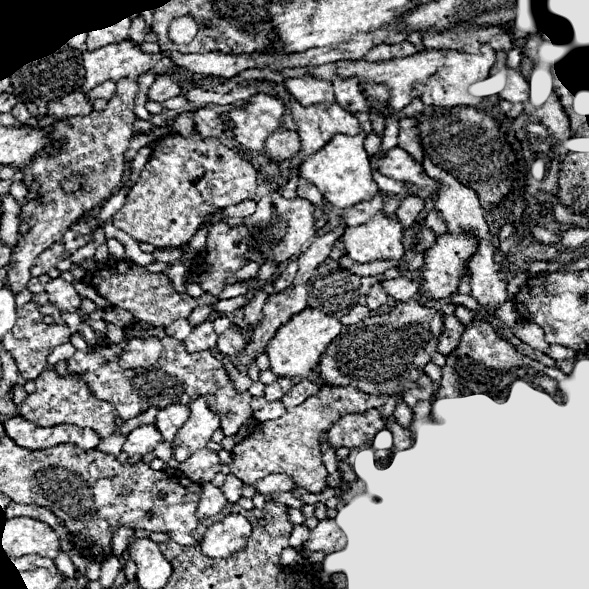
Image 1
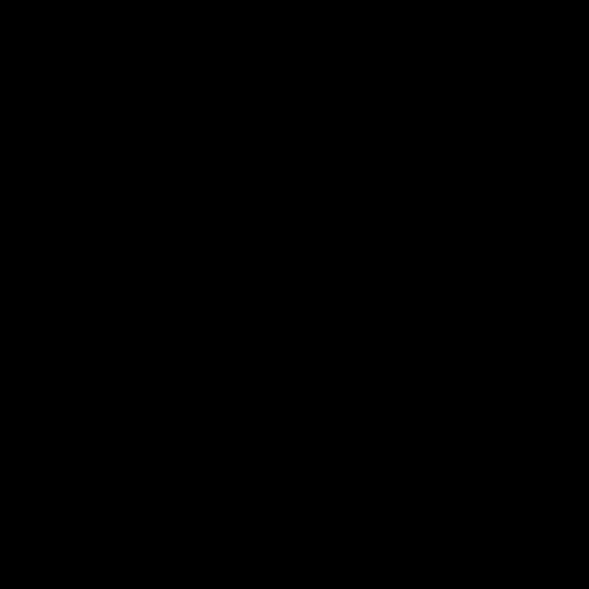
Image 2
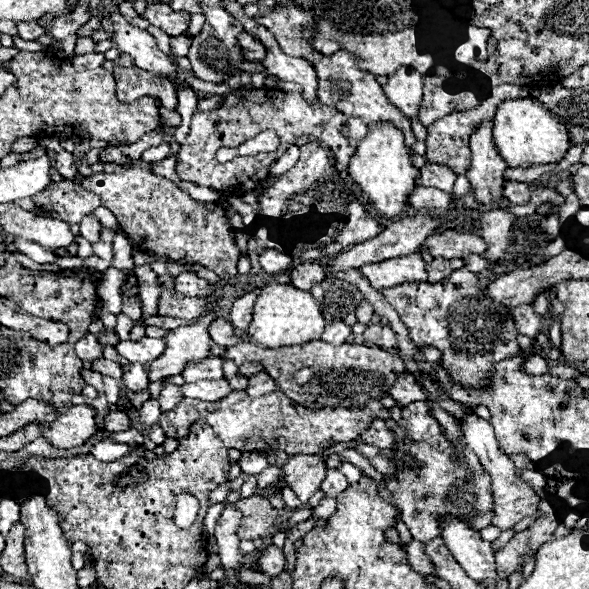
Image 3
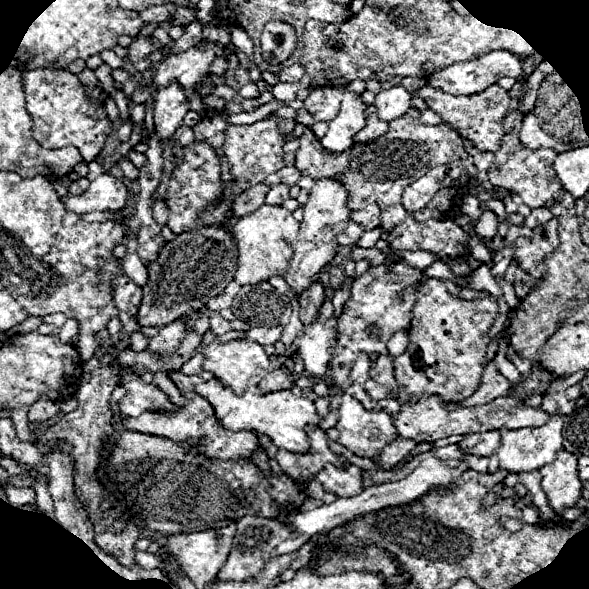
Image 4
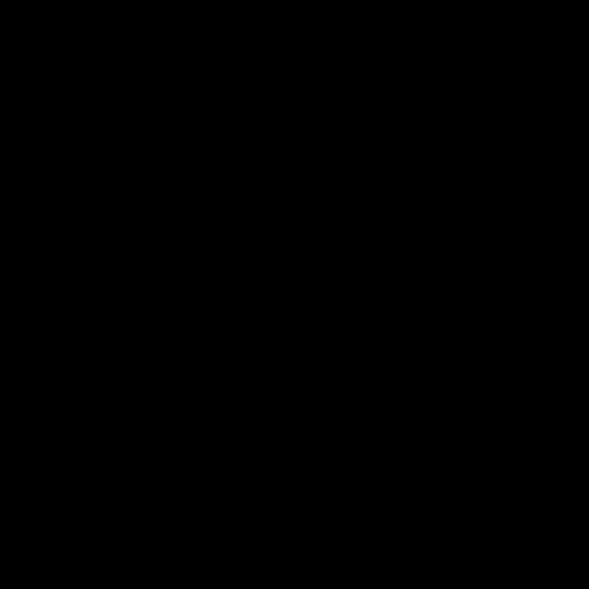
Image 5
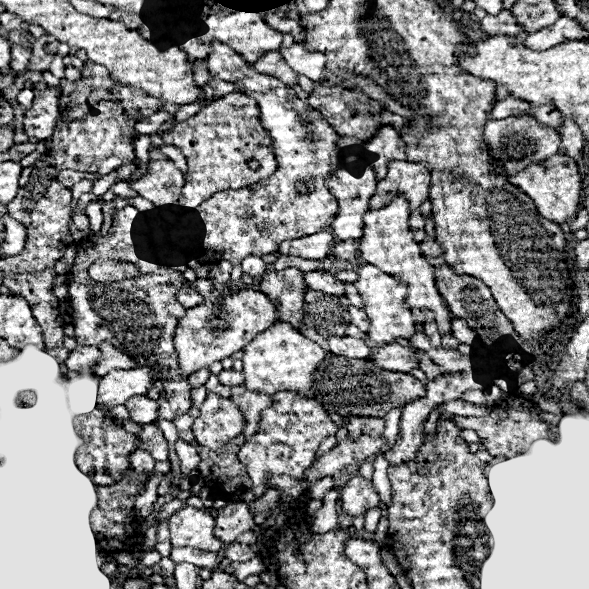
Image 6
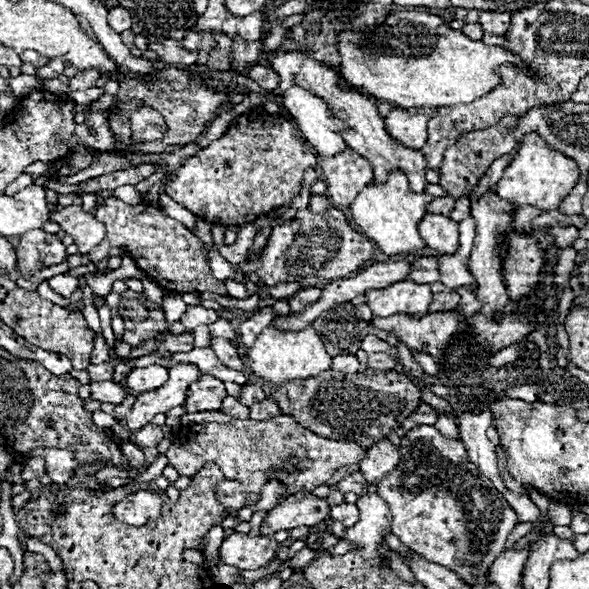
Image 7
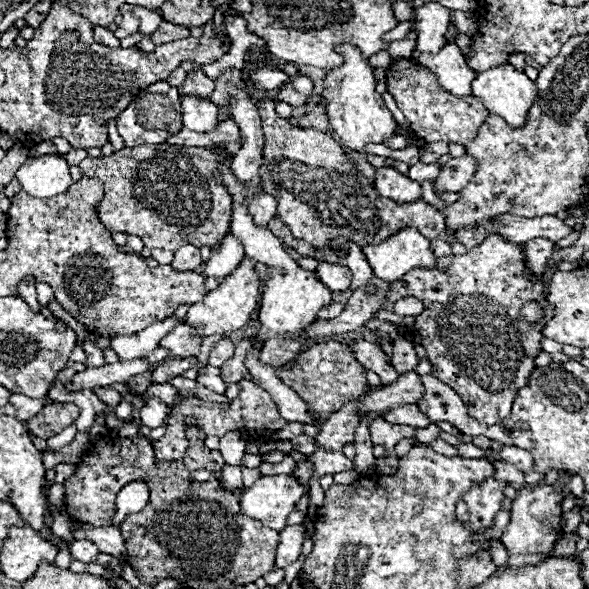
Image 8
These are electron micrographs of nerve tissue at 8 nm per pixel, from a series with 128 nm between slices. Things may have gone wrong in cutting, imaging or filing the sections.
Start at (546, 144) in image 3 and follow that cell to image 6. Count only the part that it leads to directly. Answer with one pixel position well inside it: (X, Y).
(555, 185)

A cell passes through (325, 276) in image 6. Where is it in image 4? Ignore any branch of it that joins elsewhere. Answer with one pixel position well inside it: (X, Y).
(266, 336)

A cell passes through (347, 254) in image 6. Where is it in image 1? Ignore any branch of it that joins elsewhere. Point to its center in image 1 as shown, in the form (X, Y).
(352, 217)

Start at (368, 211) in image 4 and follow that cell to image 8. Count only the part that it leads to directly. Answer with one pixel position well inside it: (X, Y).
(187, 259)

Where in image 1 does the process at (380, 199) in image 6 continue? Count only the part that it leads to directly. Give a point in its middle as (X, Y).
(318, 125)

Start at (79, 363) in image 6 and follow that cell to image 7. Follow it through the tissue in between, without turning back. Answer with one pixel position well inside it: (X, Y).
(106, 392)

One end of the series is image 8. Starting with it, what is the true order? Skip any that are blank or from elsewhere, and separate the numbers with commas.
8, 3, 7, 1, 4, 6

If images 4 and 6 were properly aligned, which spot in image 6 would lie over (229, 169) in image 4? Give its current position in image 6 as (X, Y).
(251, 429)

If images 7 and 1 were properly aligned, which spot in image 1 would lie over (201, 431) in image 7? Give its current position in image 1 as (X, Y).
(251, 437)

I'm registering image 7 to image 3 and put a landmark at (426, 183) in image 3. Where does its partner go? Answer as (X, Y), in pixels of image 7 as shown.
(430, 207)

